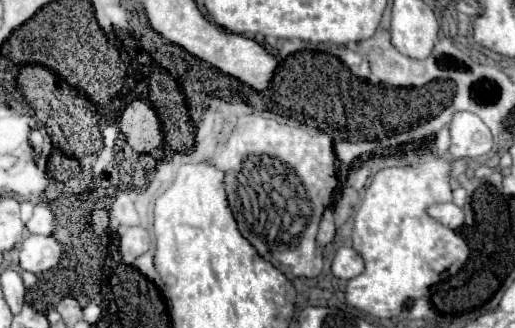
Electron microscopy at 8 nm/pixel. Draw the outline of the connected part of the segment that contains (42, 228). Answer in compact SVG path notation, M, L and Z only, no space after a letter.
M37 204L31 220L27 222L29 232L33 234L51 234L53 232L53 212L47 204Z

